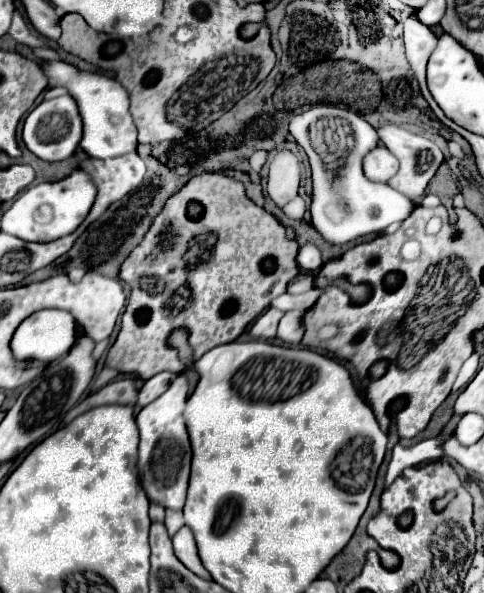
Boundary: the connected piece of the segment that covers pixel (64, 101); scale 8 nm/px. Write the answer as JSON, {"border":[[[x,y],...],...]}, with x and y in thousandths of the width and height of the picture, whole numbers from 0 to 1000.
{"border":[[[134,159],[110,169],[89,169],[56,199],[48,212],[48,239],[52,246],[85,270],[97,273],[118,273],[143,266],[167,236],[167,196],[159,185],[155,169]]]}

